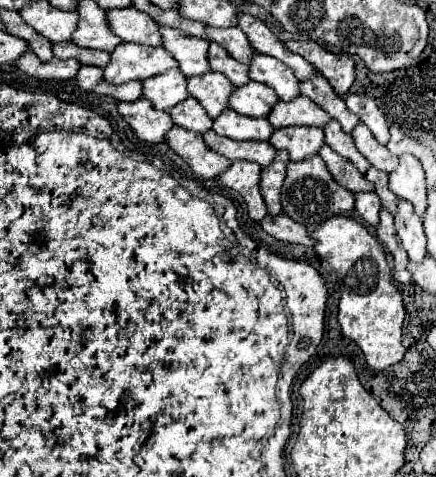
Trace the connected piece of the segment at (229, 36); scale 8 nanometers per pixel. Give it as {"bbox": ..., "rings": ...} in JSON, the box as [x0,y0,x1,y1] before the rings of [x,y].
{"bbox":[207,26,255,64],"rings":[[[235,26],[235,28],[225,28],[225,30],[217,30],[217,28],[207,28],[207,34],[213,42],[221,44],[223,48],[227,48],[227,52],[243,64],[249,64],[249,58],[253,58],[255,50],[249,46],[249,40],[245,38],[245,32]]]}

